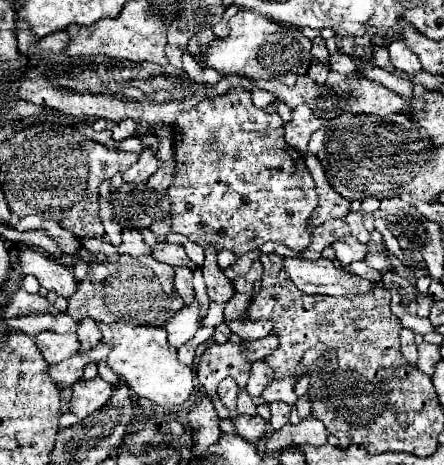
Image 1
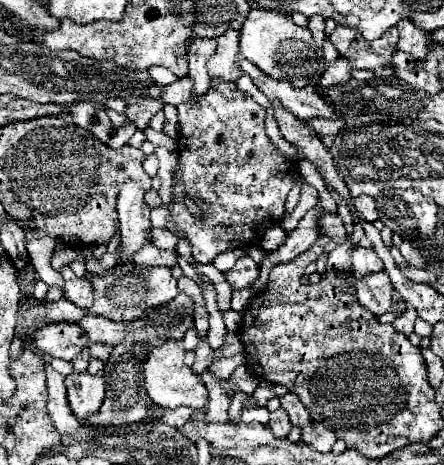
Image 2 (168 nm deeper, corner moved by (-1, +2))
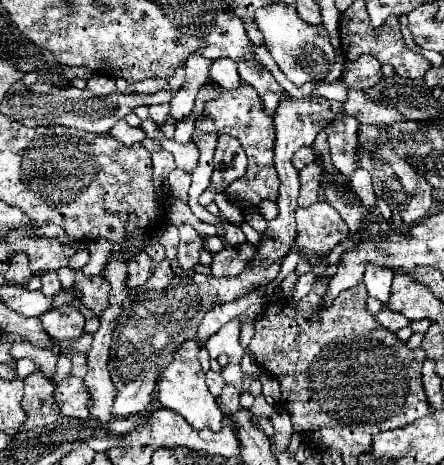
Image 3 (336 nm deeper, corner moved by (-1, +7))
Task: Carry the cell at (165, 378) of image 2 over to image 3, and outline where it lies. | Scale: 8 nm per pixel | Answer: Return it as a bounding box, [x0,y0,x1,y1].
[158,341,224,431]

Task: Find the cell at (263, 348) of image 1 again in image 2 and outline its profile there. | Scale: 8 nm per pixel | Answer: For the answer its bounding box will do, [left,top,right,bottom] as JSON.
[210,354,246,380]

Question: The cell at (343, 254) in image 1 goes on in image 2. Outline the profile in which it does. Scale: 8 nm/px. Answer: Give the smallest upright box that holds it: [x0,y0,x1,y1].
[352,246,384,276]

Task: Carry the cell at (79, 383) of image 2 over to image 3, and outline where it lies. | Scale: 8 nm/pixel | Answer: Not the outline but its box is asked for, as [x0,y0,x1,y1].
[54,377,90,419]

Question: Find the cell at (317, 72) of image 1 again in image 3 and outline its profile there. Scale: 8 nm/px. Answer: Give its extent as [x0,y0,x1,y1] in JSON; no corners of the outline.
[342,55,382,89]

